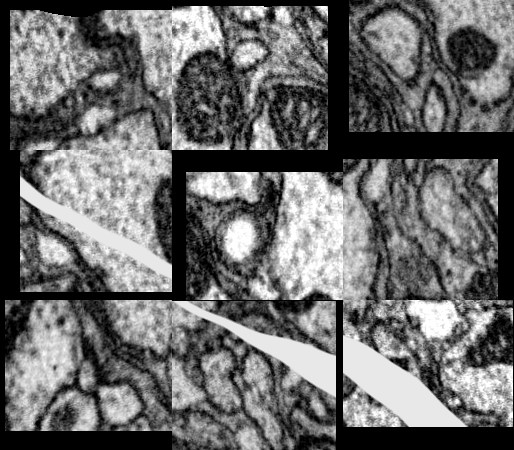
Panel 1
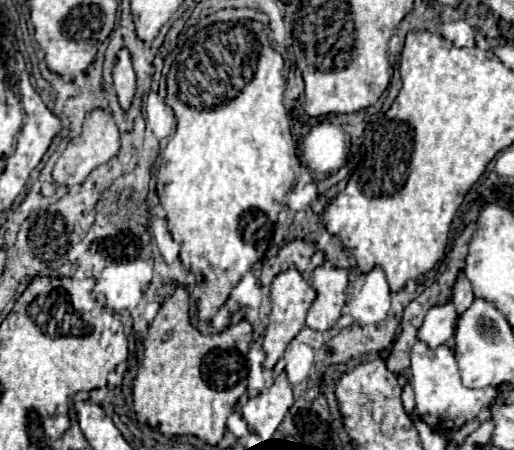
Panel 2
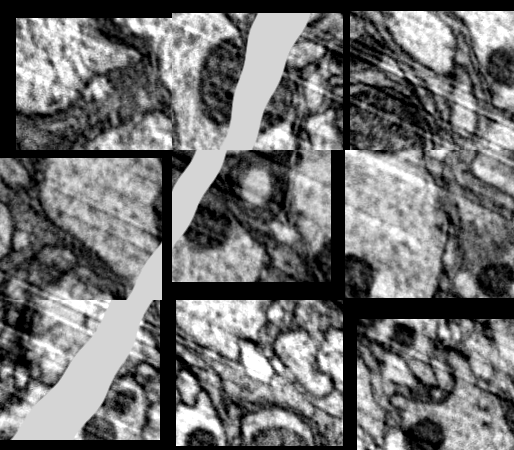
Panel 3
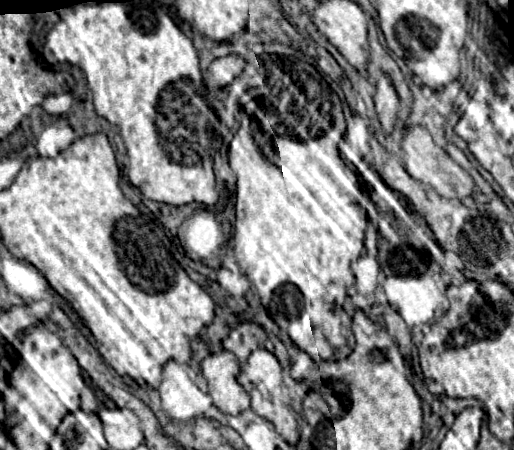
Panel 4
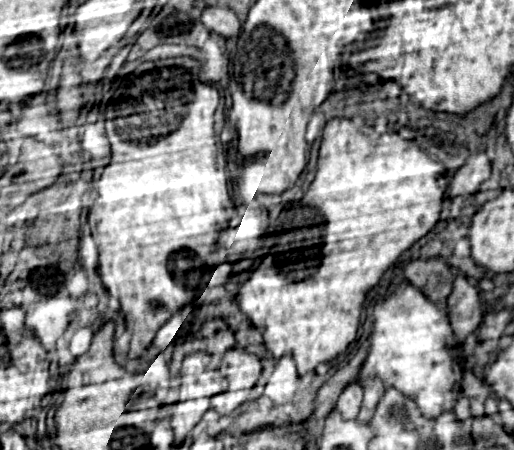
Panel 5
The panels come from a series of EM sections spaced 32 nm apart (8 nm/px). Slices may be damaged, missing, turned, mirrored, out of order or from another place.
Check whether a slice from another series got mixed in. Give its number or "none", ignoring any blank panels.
none

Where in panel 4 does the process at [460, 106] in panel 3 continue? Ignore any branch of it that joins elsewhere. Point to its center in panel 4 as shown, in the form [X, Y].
[387, 101]

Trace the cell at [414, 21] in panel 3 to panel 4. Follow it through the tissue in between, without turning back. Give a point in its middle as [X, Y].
[343, 23]

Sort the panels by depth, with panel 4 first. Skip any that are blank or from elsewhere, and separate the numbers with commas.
4, 1, 2, 5, 3

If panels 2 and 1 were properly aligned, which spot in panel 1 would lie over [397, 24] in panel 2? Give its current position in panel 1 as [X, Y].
[160, 101]

